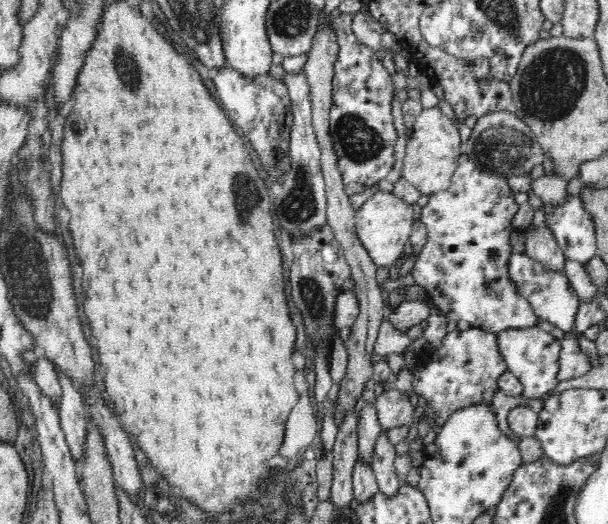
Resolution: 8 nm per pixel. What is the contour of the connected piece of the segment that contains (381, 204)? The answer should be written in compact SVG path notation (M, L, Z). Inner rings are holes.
M378 190L356 210L356 233L371 260L380 267L393 265L402 257L404 247L410 239L414 223L414 211L409 203L396 197L393 192Z

